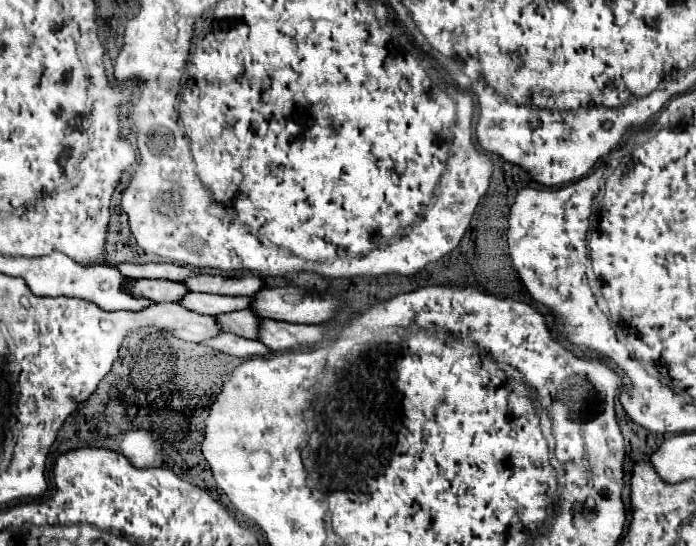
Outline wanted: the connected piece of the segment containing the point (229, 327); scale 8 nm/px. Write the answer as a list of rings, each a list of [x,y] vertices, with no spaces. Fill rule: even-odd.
[[[236,310],[232,314],[218,314],[216,316],[218,328],[222,332],[238,334],[242,338],[256,338],[258,336],[258,322],[260,318],[252,310]]]

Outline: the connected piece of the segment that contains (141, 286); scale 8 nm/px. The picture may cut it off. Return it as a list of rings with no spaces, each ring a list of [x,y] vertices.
[[[126,278],[124,290],[132,296],[144,296],[152,302],[178,302],[186,294],[186,286],[172,280],[148,280],[148,278]]]

